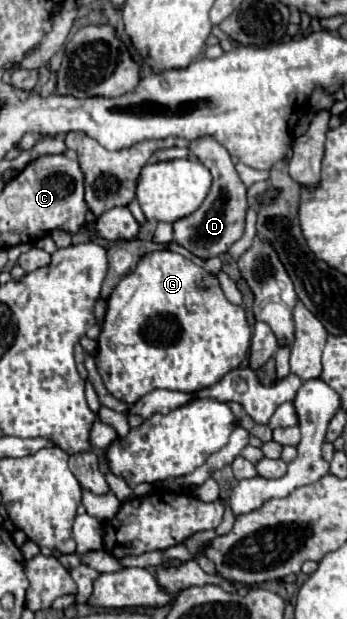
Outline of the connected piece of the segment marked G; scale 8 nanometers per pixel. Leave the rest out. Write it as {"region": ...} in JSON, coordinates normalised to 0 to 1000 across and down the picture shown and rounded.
{"region":[[[461,404],[421,410],[392,436],[363,443],[329,465],[282,546],[277,591],[317,637],[386,653],[455,627],[571,633],[622,620],[646,604],[697,588],[720,562],[720,546],[726,536],[703,501],[651,485],[622,446],[524,410]]]}

